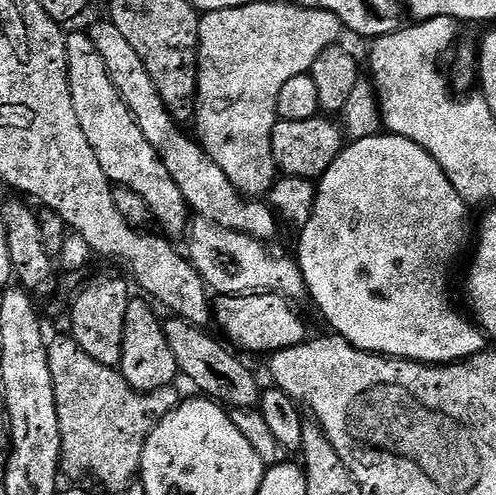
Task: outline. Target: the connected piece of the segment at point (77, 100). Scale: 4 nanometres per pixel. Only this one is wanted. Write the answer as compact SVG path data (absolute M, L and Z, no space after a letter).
M71 31L66 37L66 53L72 107L76 110L76 118L80 118L80 130L84 130L88 146L92 146L92 154L96 154L100 162L100 170L104 170L111 185L130 188L140 194L140 198L148 202L151 217L156 224L158 220L159 226L163 228L159 229L167 237L181 237L187 231L191 210L184 194L180 194L180 186L172 182L168 166L160 162L156 150L148 138L144 138L140 126L136 126L136 118L132 118L124 98L120 98L108 74L108 66L104 66L104 58L100 58L100 50L96 50L92 38L85 31Z

